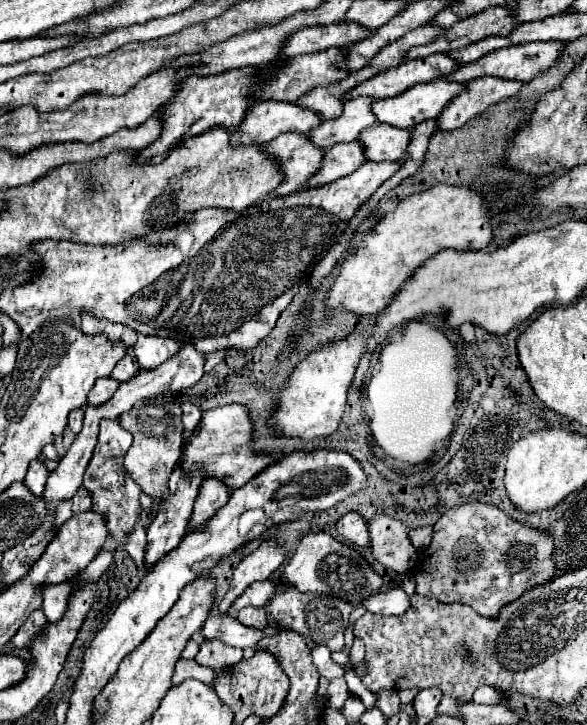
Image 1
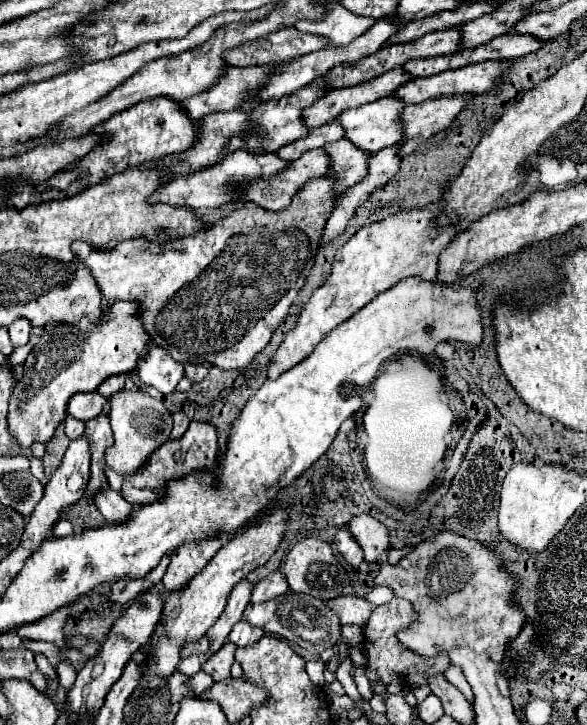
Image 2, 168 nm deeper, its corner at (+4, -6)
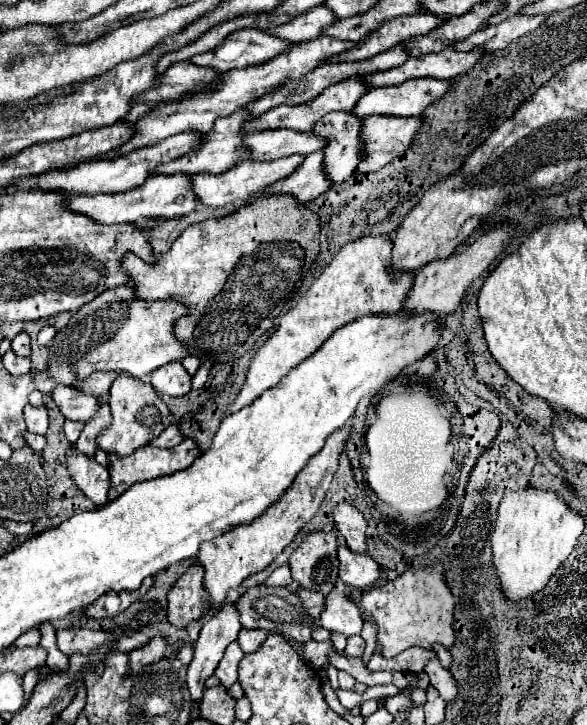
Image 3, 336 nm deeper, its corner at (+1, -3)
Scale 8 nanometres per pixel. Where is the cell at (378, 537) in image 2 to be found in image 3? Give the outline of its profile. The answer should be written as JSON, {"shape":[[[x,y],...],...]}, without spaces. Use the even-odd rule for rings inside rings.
{"shape":[[[344,503],[344,505],[338,505],[334,511],[334,521],[336,521],[336,527],[340,531],[340,535],[344,535],[348,547],[354,551],[354,553],[366,553],[368,551],[368,521],[364,519],[364,513],[360,513],[354,505],[350,503]]]}

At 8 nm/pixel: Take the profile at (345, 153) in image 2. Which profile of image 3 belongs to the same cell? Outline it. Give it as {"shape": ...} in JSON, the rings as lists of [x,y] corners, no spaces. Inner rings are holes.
{"shape":[[[324,149],[310,153],[306,157],[306,161],[300,165],[300,169],[296,169],[296,173],[292,173],[292,177],[272,185],[270,189],[266,189],[260,195],[272,195],[272,193],[290,193],[296,199],[300,199],[302,203],[312,201],[316,197],[320,197],[322,193],[326,193],[334,183],[326,177],[324,171]]]}

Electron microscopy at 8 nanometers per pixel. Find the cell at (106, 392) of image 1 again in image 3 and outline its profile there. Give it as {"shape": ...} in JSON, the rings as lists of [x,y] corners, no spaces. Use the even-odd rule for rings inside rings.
{"shape":[[[56,385],[52,397],[66,419],[88,421],[88,417],[92,417],[100,409],[100,401],[96,397],[68,385]]]}

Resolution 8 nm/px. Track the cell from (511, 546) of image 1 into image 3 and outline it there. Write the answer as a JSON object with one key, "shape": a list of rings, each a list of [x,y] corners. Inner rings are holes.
{"shape":[[[434,561],[428,567],[408,567],[394,581],[386,579],[376,589],[370,587],[362,597],[362,617],[372,617],[378,625],[378,647],[384,657],[394,657],[408,647],[426,647],[434,643],[444,645],[448,651],[456,643],[452,629],[454,619],[454,595],[444,575],[444,565]]]}

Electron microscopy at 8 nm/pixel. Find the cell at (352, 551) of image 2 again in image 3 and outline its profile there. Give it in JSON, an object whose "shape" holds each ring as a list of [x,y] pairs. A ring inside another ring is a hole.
{"shape":[[[346,543],[338,547],[338,559],[340,559],[340,579],[346,585],[364,589],[372,587],[380,579],[378,563],[370,555],[352,553]]]}

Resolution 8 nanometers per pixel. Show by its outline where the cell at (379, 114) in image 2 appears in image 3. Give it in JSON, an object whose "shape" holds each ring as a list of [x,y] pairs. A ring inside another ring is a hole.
{"shape":[[[334,111],[322,117],[312,131],[328,137],[326,145],[326,169],[332,183],[346,181],[364,157],[362,117],[350,111]]]}

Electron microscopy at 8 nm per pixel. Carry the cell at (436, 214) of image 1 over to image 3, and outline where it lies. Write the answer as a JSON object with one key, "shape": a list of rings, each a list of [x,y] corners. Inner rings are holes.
{"shape":[[[368,235],[346,243],[334,255],[332,263],[324,269],[308,293],[302,295],[298,305],[282,317],[276,333],[258,349],[248,369],[246,383],[228,413],[240,411],[260,397],[262,391],[274,387],[290,369],[310,357],[340,325],[364,313],[380,313],[380,309],[394,313],[400,309],[414,285],[414,273],[400,273],[392,269],[392,243],[394,239],[390,235]]]}

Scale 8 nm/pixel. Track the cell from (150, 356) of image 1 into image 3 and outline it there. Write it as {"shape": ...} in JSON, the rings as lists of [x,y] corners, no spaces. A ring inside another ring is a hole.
{"shape":[[[172,361],[172,363],[156,369],[156,373],[150,375],[150,383],[158,393],[178,397],[178,395],[186,395],[190,391],[192,377],[182,367],[182,361]]]}

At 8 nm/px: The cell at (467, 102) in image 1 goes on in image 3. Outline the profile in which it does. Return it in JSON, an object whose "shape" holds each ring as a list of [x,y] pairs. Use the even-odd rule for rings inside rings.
{"shape":[[[372,115],[364,119],[366,157],[356,167],[356,173],[378,171],[392,159],[404,155],[412,145],[416,133],[422,129],[422,117],[394,117]]]}

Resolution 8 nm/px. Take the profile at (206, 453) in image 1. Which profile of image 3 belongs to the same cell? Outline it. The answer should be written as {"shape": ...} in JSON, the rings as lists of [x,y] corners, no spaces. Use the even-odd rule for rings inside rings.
{"shape":[[[184,439],[180,445],[176,447],[170,447],[170,449],[160,449],[160,447],[144,447],[144,449],[138,449],[136,453],[128,455],[128,457],[116,457],[116,455],[110,455],[110,477],[112,477],[112,487],[110,487],[110,499],[112,497],[120,497],[120,493],[124,493],[124,489],[128,489],[128,485],[134,485],[134,483],[142,483],[142,481],[150,481],[150,479],[156,479],[156,477],[162,477],[162,475],[170,475],[170,473],[176,473],[176,471],[182,471],[186,467],[192,465],[194,459],[200,457],[200,447],[196,445],[194,439]]]}

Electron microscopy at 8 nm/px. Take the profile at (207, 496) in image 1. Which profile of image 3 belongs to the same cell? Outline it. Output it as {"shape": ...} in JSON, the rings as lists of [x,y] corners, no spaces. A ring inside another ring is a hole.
{"shape":[[[192,563],[168,593],[168,619],[178,629],[186,627],[206,611],[208,593],[202,587],[202,575],[202,563]]]}

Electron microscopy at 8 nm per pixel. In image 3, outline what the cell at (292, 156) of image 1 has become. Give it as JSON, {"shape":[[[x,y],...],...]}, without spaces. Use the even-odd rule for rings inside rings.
{"shape":[[[176,173],[176,175],[152,175],[148,181],[136,189],[124,193],[106,193],[106,195],[76,195],[68,203],[68,209],[76,213],[84,213],[98,223],[114,225],[114,223],[134,223],[144,217],[176,217],[188,215],[198,205],[198,197],[192,189],[192,175]]]}

